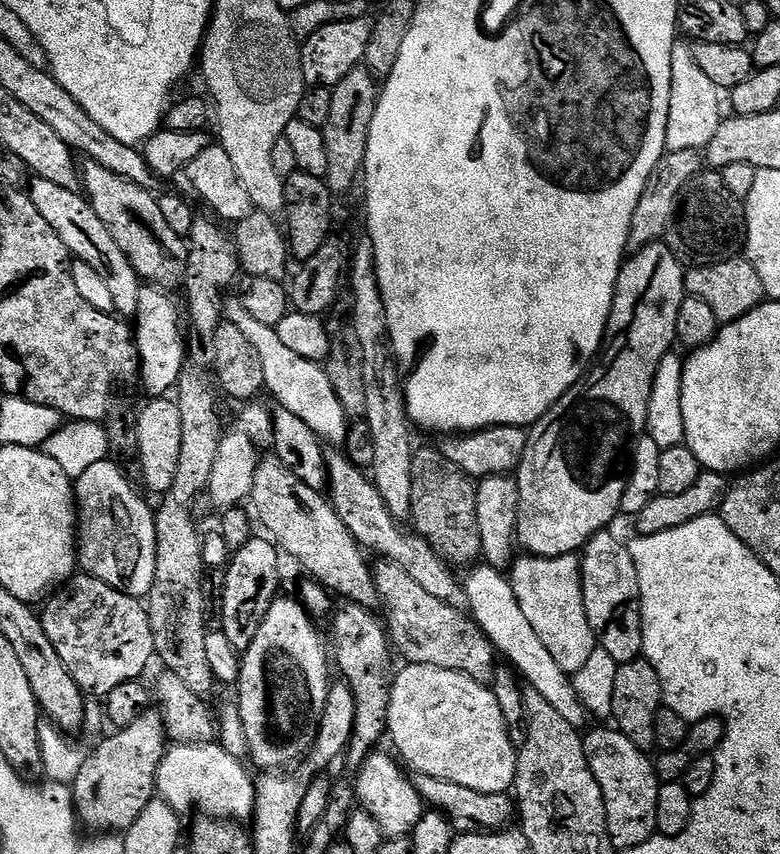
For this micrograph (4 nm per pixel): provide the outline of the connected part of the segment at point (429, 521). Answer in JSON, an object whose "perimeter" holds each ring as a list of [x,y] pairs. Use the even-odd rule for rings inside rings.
{"perimeter":[[[417,447],[413,451],[411,527],[416,535],[428,540],[436,553],[452,566],[472,566],[481,559],[482,538],[478,538],[476,485],[477,481],[458,470],[458,466],[454,466],[454,462],[450,462],[450,458],[443,456],[435,447]]]}

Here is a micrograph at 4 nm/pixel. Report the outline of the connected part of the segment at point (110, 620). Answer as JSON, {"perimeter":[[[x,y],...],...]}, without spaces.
{"perimeter":[[[82,572],[70,578],[58,591],[55,591],[49,600],[45,603],[45,610],[41,613],[43,629],[46,630],[46,636],[54,645],[54,650],[58,651],[58,656],[62,659],[63,665],[70,671],[71,677],[78,682],[78,686],[85,695],[100,696],[99,698],[107,697],[110,691],[116,686],[120,686],[122,682],[137,680],[142,676],[142,672],[147,668],[150,660],[155,657],[156,647],[154,646],[153,630],[150,627],[150,620],[147,607],[136,596],[130,596],[118,590],[114,590],[112,586],[107,586],[106,582],[101,579],[89,576],[88,573]]]}

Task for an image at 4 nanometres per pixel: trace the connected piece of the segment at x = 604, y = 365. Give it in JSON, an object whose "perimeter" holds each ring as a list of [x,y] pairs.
{"perimeter":[[[663,242],[633,251],[620,269],[606,339],[594,363],[580,383],[566,390],[560,401],[531,425],[526,454],[514,473],[520,511],[516,538],[527,555],[571,556],[579,553],[588,541],[609,527],[608,523],[615,516],[621,515],[622,494],[626,494],[630,471],[629,449],[637,438],[645,435],[651,390],[659,363],[677,343],[678,306],[682,306],[686,295],[685,271],[685,265]]]}

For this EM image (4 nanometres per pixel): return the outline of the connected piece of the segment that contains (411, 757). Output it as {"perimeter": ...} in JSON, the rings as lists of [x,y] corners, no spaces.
{"perimeter":[[[405,663],[403,667],[404,669],[401,672],[399,669],[395,673],[392,681],[392,693],[390,694],[390,706],[388,707],[388,736],[390,737],[390,741],[392,740],[393,746],[400,751],[401,757],[399,756],[399,759],[413,773],[421,772],[422,774],[430,774],[430,778],[446,778],[446,782],[458,782],[458,786],[470,786],[470,790],[478,790],[482,794],[508,792],[516,783],[516,753],[518,750],[510,742],[508,723],[502,718],[502,706],[498,706],[498,698],[492,693],[491,687],[487,684],[474,682],[474,678],[470,678],[461,672],[442,670],[442,666]]]}

